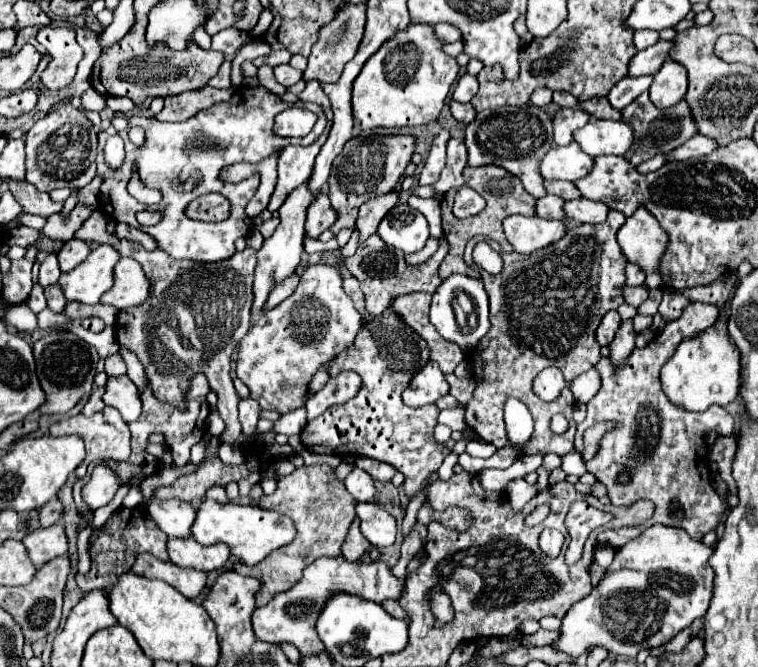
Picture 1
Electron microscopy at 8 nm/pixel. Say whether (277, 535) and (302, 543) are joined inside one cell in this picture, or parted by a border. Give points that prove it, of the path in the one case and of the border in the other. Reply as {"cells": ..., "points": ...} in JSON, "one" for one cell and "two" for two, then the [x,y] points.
{"cells":"two","points":[[263,559],[271,554],[271,552],[281,548],[281,546],[291,543],[296,534],[294,522],[288,516],[274,510],[266,510]]}

